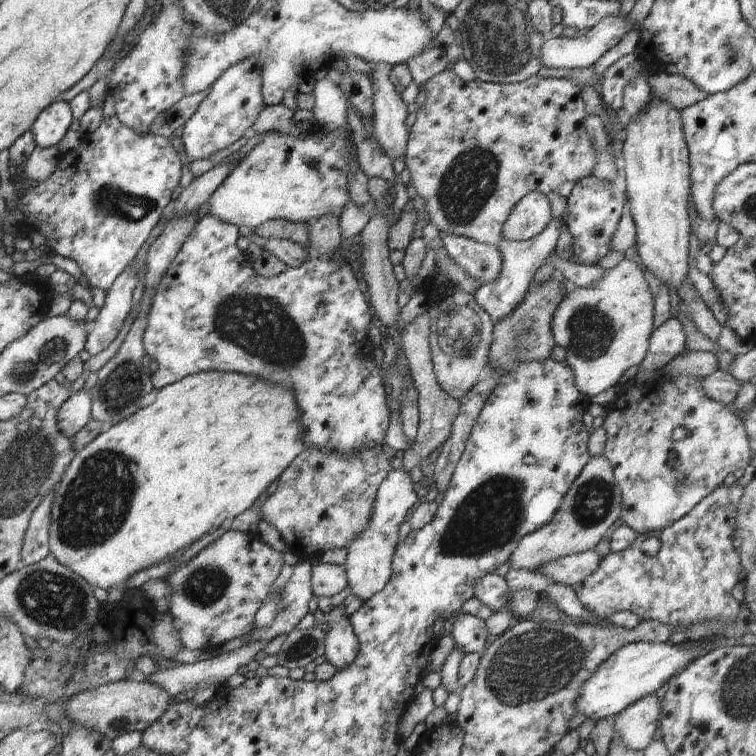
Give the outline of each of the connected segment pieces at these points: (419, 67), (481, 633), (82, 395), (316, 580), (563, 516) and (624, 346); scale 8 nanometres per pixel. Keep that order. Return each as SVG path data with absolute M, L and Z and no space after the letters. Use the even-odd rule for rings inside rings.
M431 47L422 54L416 54L408 58L408 69L412 75L414 83L422 86L433 75L449 67L447 52L439 47Z
M460 612L454 618L451 635L455 646L464 653L483 653L491 640L485 621Z
M78 391L68 397L57 412L57 427L68 438L74 437L91 419L92 399L89 392Z
M332 563L312 564L310 584L314 596L330 598L348 587L346 569Z
M605 456L591 457L580 476L564 495L560 508L552 520L537 531L522 538L512 552L509 565L512 569L537 570L548 561L591 551L621 518L621 490L613 475L613 468Z
M623 259L615 268L606 270L598 285L593 288L575 287L557 306L551 320L555 344L566 350L566 364L574 371L576 388L588 399L610 386L616 386L622 374L632 366L642 365L648 349L649 338L655 326L653 323L654 299L644 279L639 264Z

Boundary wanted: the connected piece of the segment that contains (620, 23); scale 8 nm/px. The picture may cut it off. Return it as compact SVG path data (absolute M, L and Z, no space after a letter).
M610 14L608 18L600 20L600 22L584 32L581 32L576 38L568 37L546 37L544 44L540 46L541 61L544 68L558 67L561 69L570 68L582 68L592 66L595 62L598 62L605 52L608 52L611 48L614 48L621 38L629 32L630 24L628 24L627 16L614 16Z

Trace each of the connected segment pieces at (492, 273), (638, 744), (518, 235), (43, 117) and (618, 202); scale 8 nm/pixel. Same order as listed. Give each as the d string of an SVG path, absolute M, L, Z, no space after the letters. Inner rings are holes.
M444 231L440 238L448 256L474 280L483 280L482 284L495 281L503 267L502 253L496 247Z
M651 694L615 716L615 732L628 748L643 751L654 741L661 716L660 694Z
M532 191L512 207L501 230L504 241L527 241L537 237L553 219L545 194Z
M54 100L36 117L30 130L37 146L56 147L68 132L72 119L73 114L68 103Z
M594 175L580 179L567 198L564 218L565 226L572 236L572 256L570 261L586 266L596 265L610 250L612 235L626 206L627 194L609 180Z

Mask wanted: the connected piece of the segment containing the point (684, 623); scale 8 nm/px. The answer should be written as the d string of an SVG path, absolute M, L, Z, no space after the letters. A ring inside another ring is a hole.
M736 482L731 486L720 485L716 490L712 491L712 494L709 494L706 498L703 498L687 515L684 515L680 520L673 522L670 526L667 526L664 530L659 531L648 531L645 533L638 533L637 537L634 539L632 546L625 548L617 553L608 553L608 556L602 557L600 564L597 566L597 572L591 575L588 575L582 582L575 582L570 588L576 593L576 596L579 597L579 601L584 605L586 610L589 610L592 615L597 614L597 618L600 620L610 618L615 612L628 611L634 613L636 616L639 616L642 621L648 619L656 619L657 621L663 622L664 624L669 624L673 627L684 627L687 628L688 625L693 625L694 623L700 621L722 621L725 626L716 634L717 636L726 636L738 638L740 636L748 633L745 629L746 618L743 615L742 608L743 606L732 597L732 588L735 584L738 584L740 581L740 565L741 558L739 551L734 549L732 541L735 538L735 530L737 528L736 524L736 515L737 515L737 506L739 505L740 499L742 498L744 489ZM651 536L655 536L660 540L660 550L654 557L648 557L642 551L642 542Z

